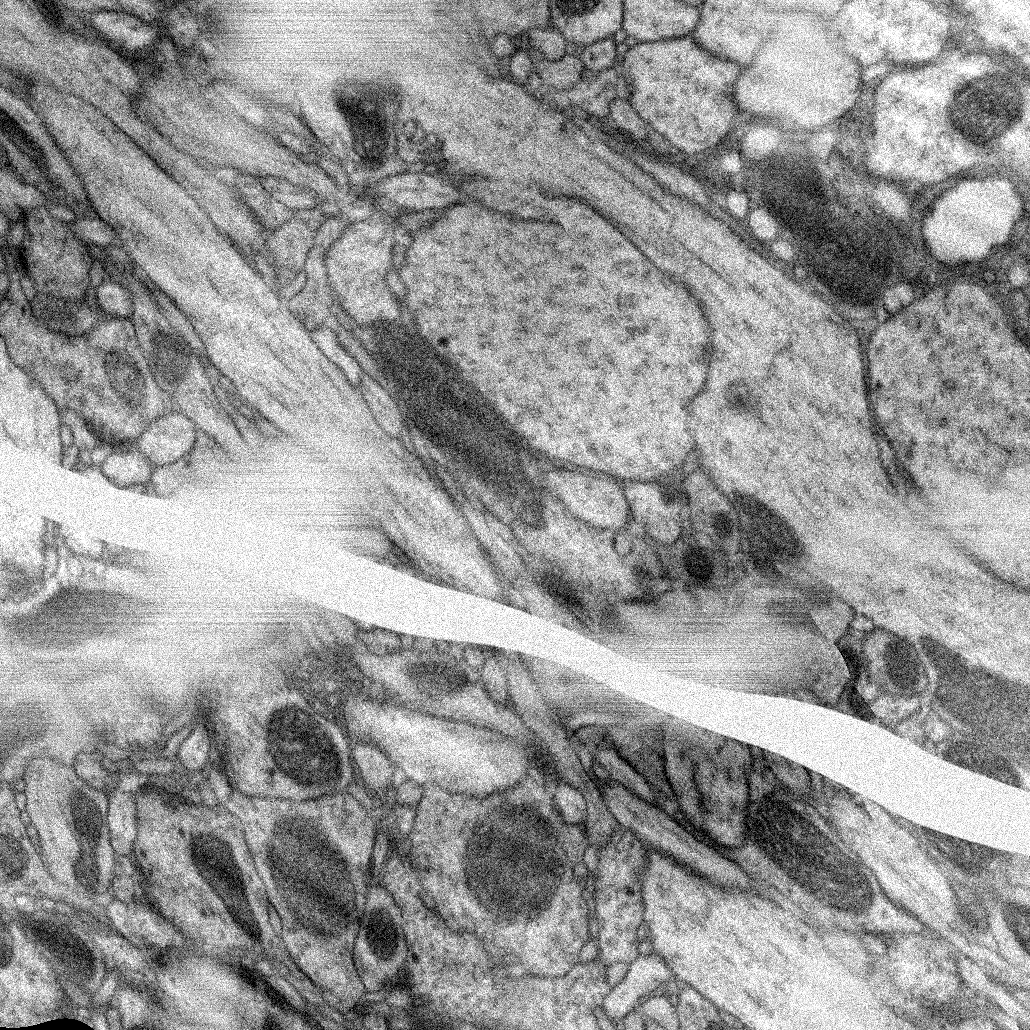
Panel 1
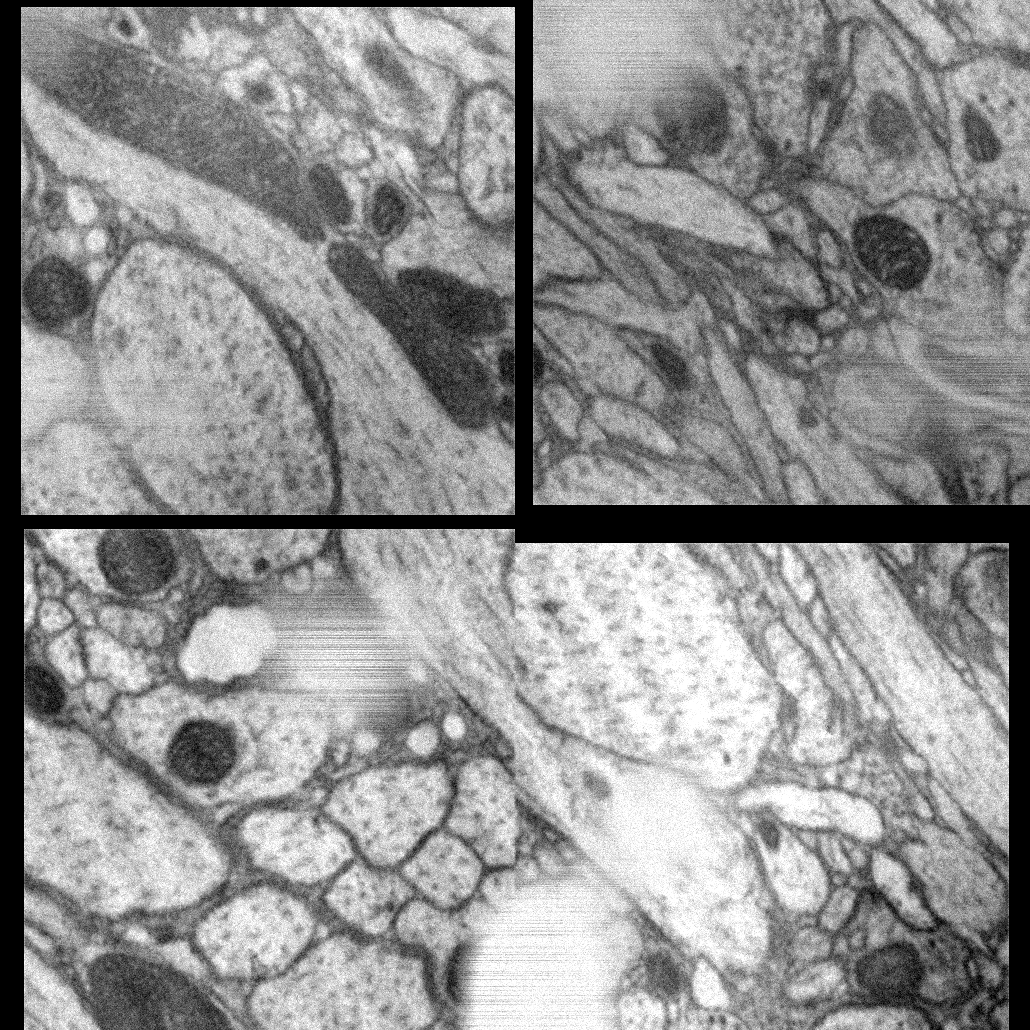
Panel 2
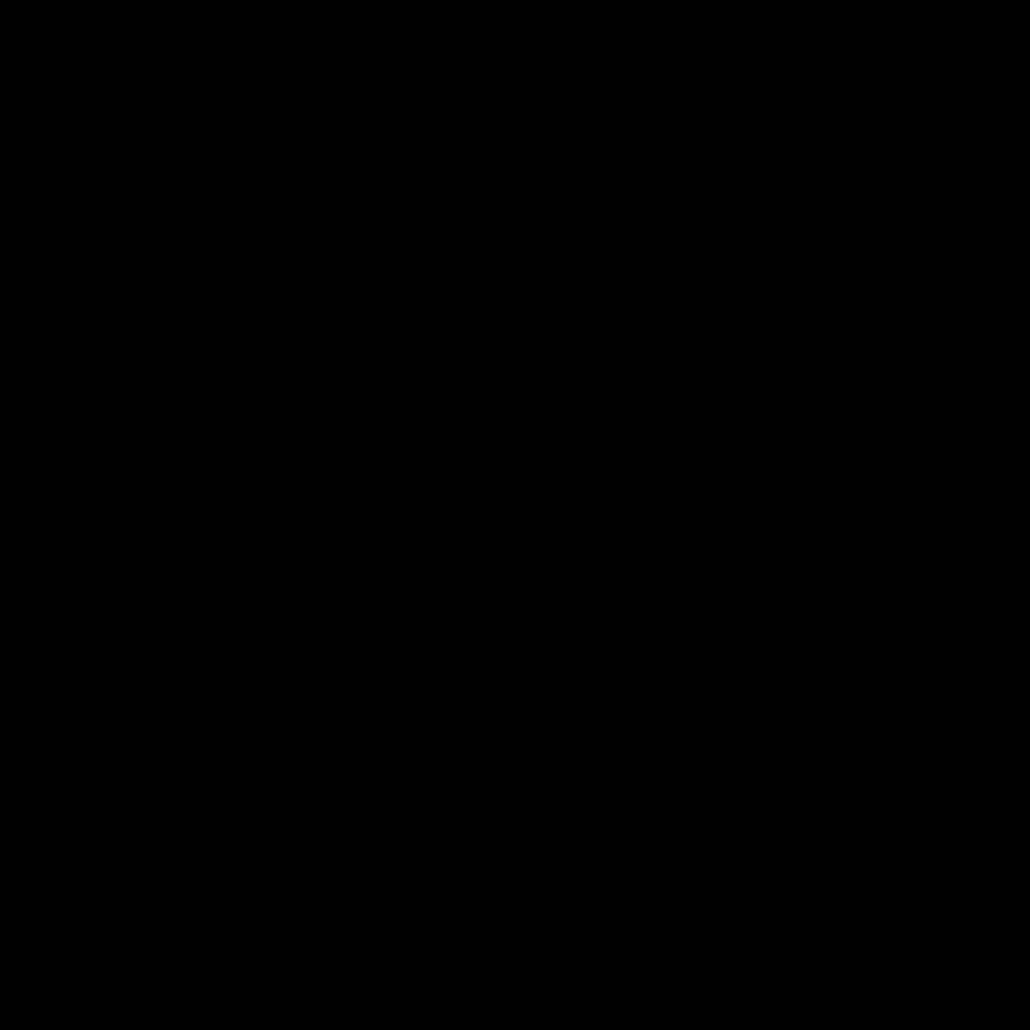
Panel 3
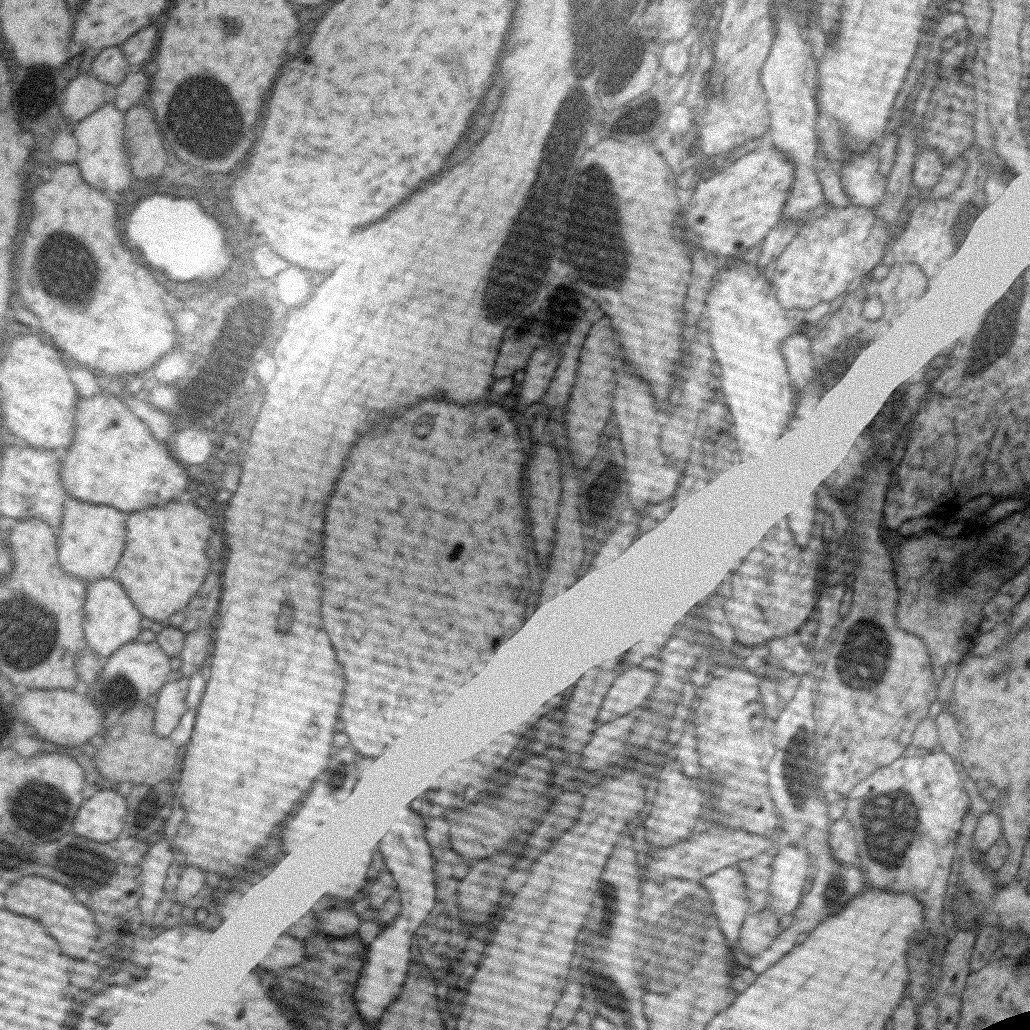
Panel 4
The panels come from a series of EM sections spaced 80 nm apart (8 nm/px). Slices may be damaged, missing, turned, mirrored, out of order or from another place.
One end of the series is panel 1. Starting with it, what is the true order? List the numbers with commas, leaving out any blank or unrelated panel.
1, 2, 4

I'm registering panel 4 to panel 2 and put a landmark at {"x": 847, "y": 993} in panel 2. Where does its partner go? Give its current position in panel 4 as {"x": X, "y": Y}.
{"x": 264, "y": 974}

